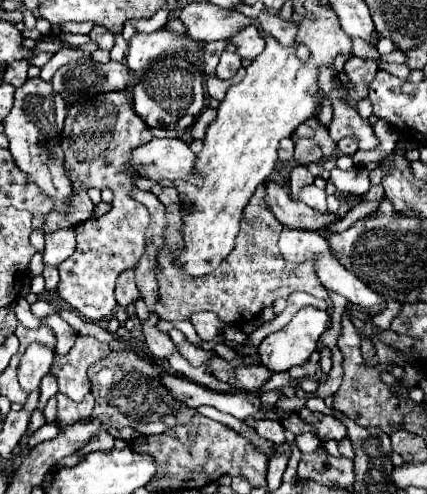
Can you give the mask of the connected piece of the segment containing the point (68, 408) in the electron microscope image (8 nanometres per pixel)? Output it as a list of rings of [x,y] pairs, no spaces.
[[[55,394],[57,398],[57,426],[59,426],[59,432],[63,432],[67,426],[75,424],[75,422],[81,422],[81,420],[89,420],[89,416],[93,414],[93,396],[85,396],[83,402],[73,402],[69,400],[67,396],[63,394]]]

